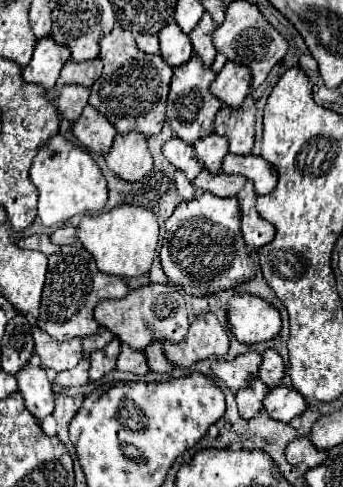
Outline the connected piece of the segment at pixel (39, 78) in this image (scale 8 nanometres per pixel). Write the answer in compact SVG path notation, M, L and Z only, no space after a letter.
M51 37L37 41L31 63L23 69L25 83L41 85L45 91L51 91L59 79L59 71L71 59L67 45L57 45Z

